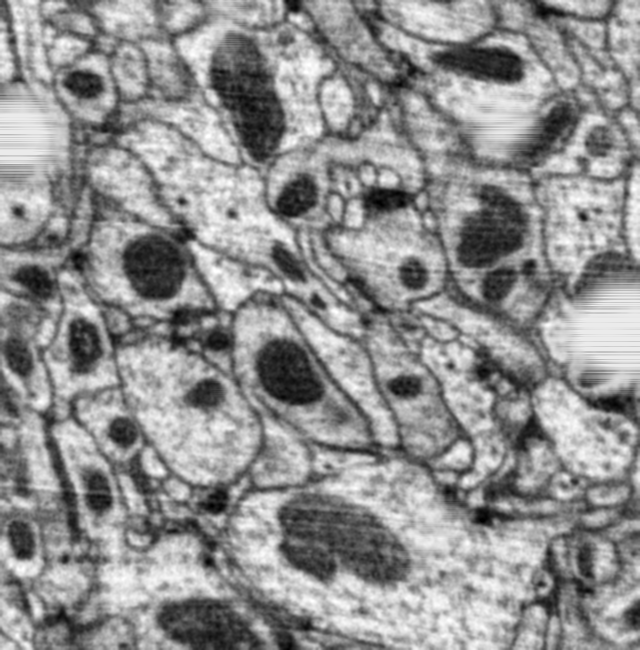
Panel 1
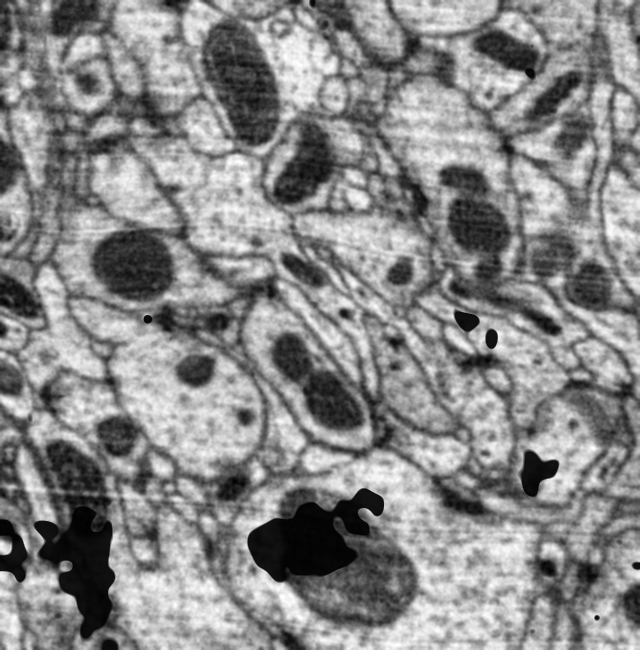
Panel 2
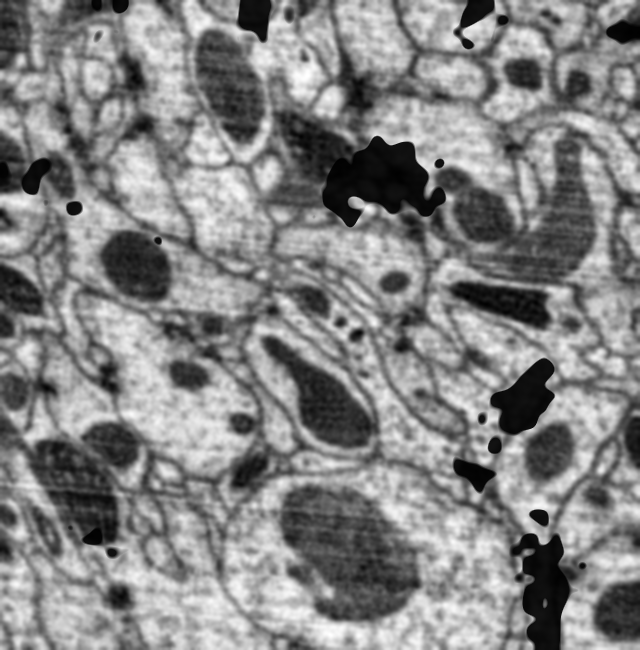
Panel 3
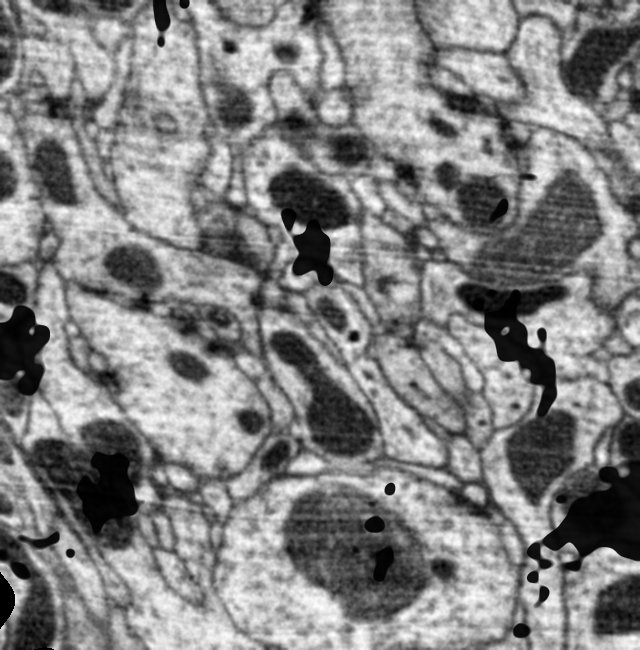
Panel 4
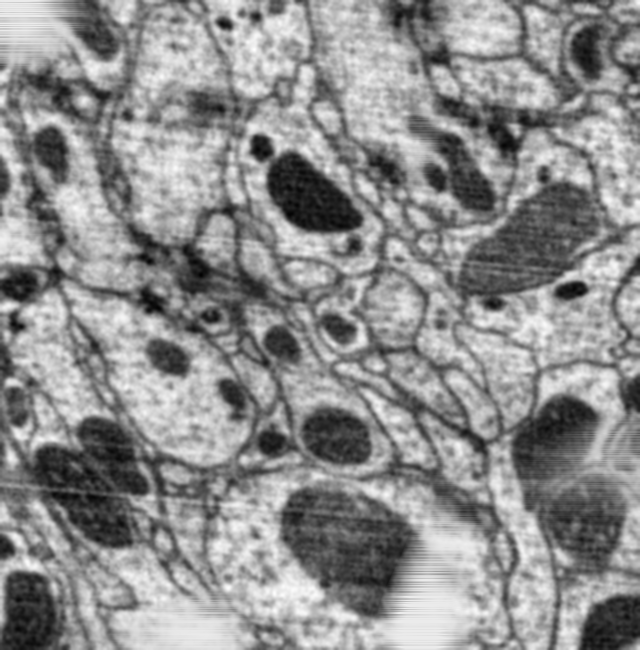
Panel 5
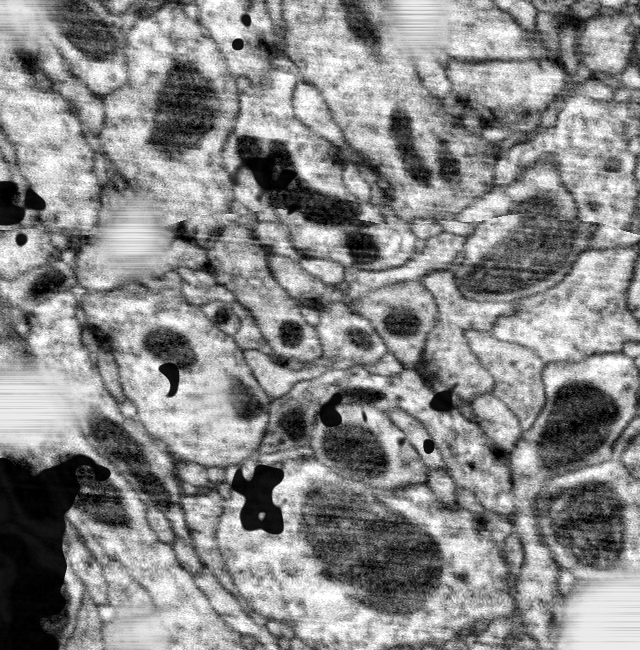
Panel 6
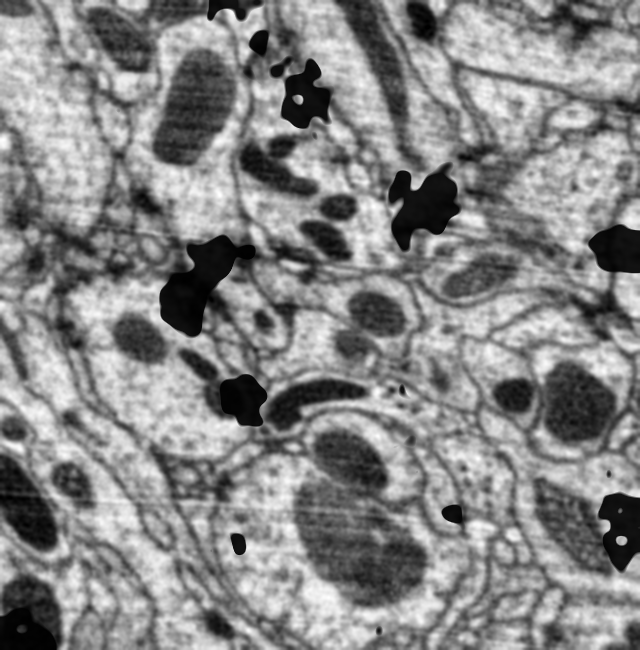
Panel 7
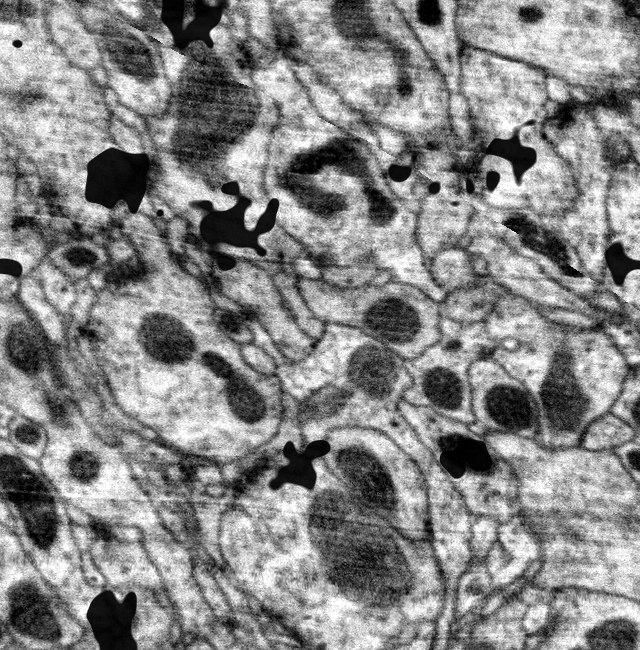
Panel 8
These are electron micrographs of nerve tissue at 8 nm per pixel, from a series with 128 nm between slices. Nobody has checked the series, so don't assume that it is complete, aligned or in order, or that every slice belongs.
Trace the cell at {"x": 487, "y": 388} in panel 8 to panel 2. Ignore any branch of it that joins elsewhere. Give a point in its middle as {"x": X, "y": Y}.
{"x": 538, "y": 376}

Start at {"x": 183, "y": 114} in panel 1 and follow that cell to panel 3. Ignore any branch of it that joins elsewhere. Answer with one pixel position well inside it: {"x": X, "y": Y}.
{"x": 205, "y": 148}

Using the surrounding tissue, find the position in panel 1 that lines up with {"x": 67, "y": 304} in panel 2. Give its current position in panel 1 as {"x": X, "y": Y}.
{"x": 89, "y": 299}

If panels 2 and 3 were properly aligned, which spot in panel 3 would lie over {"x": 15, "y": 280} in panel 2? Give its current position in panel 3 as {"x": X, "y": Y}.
{"x": 28, "y": 274}

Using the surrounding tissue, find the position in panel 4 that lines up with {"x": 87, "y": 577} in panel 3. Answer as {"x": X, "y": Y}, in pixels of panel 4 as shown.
{"x": 93, "y": 574}

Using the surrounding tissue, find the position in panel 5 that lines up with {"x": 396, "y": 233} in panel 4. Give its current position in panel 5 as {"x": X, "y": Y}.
{"x": 395, "y": 236}

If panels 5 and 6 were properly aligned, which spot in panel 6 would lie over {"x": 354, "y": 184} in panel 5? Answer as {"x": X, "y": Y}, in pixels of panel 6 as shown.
{"x": 341, "y": 184}

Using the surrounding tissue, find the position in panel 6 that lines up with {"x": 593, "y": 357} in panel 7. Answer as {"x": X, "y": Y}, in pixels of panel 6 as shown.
{"x": 600, "y": 360}

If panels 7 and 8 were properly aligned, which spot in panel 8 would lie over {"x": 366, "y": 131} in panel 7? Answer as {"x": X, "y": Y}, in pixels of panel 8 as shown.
{"x": 381, "y": 130}

